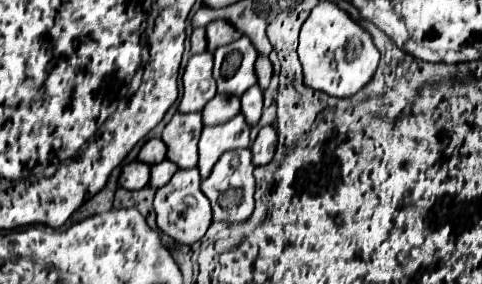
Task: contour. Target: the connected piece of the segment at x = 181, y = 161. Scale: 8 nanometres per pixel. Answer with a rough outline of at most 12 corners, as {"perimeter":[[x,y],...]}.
{"perimeter":[[177,112],[163,130],[167,158],[197,166],[201,114]]}

